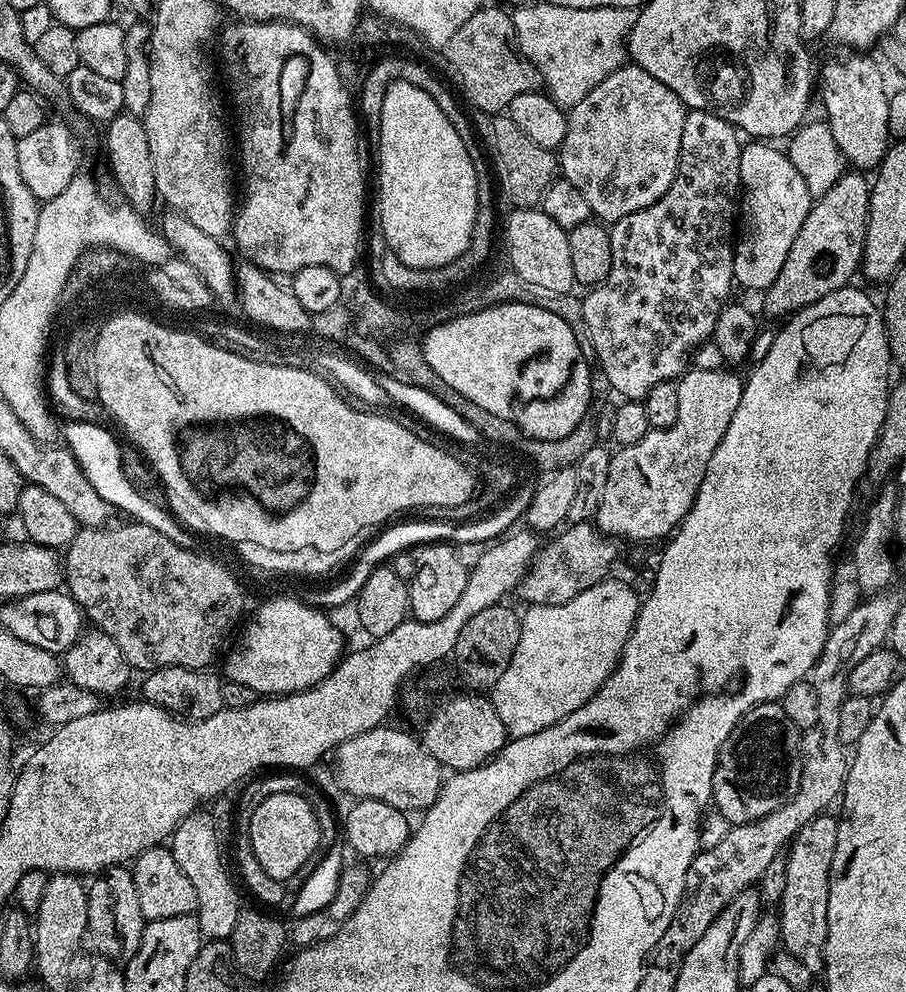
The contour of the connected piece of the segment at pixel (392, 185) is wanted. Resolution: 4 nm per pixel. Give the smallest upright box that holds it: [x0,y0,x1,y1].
[378,80,478,268]

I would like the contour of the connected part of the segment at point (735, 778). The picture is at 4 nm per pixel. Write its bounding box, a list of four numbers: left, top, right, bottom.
[712,702,801,826]

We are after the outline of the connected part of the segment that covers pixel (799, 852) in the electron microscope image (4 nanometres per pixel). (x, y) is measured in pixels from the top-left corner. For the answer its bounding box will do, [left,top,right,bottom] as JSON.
[778,814,839,974]

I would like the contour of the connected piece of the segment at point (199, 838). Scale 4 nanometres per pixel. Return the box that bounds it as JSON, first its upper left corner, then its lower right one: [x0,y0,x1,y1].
[170,810,242,941]

